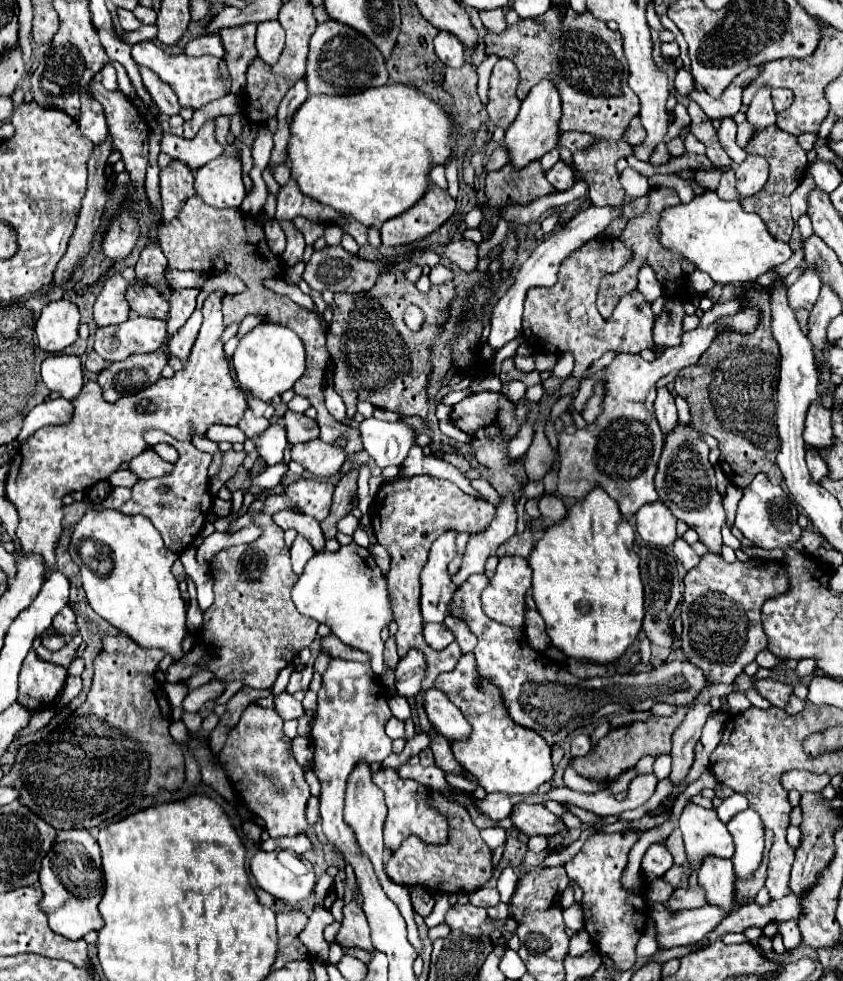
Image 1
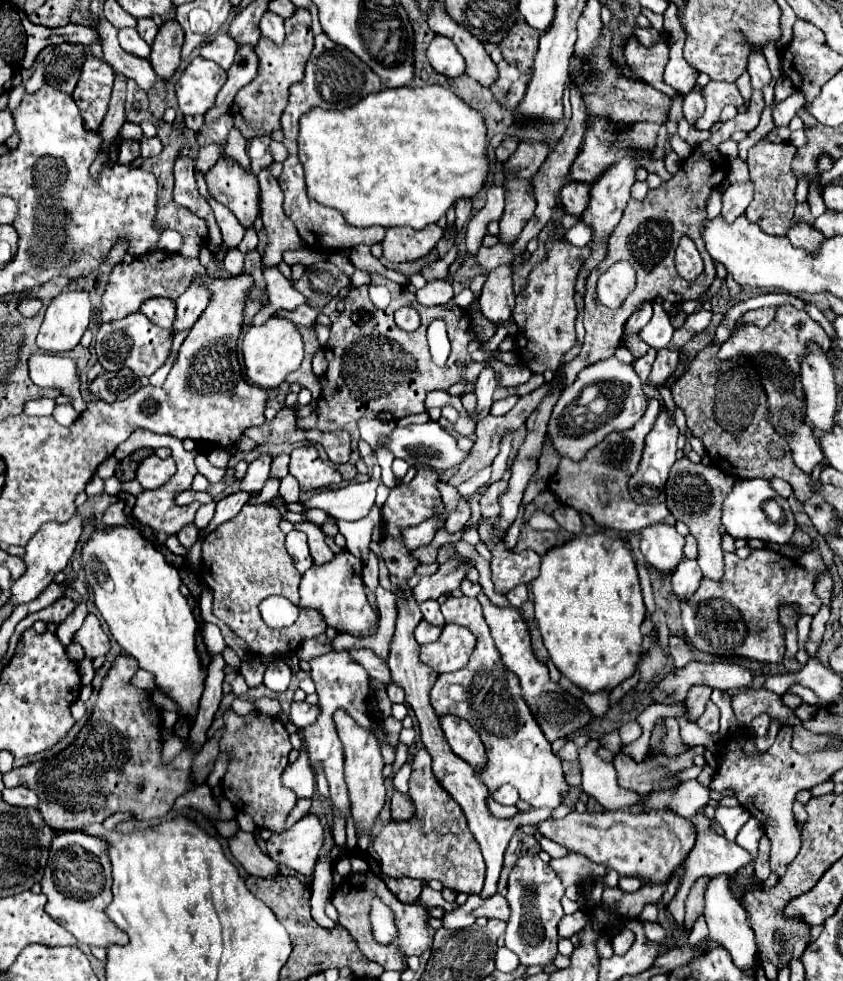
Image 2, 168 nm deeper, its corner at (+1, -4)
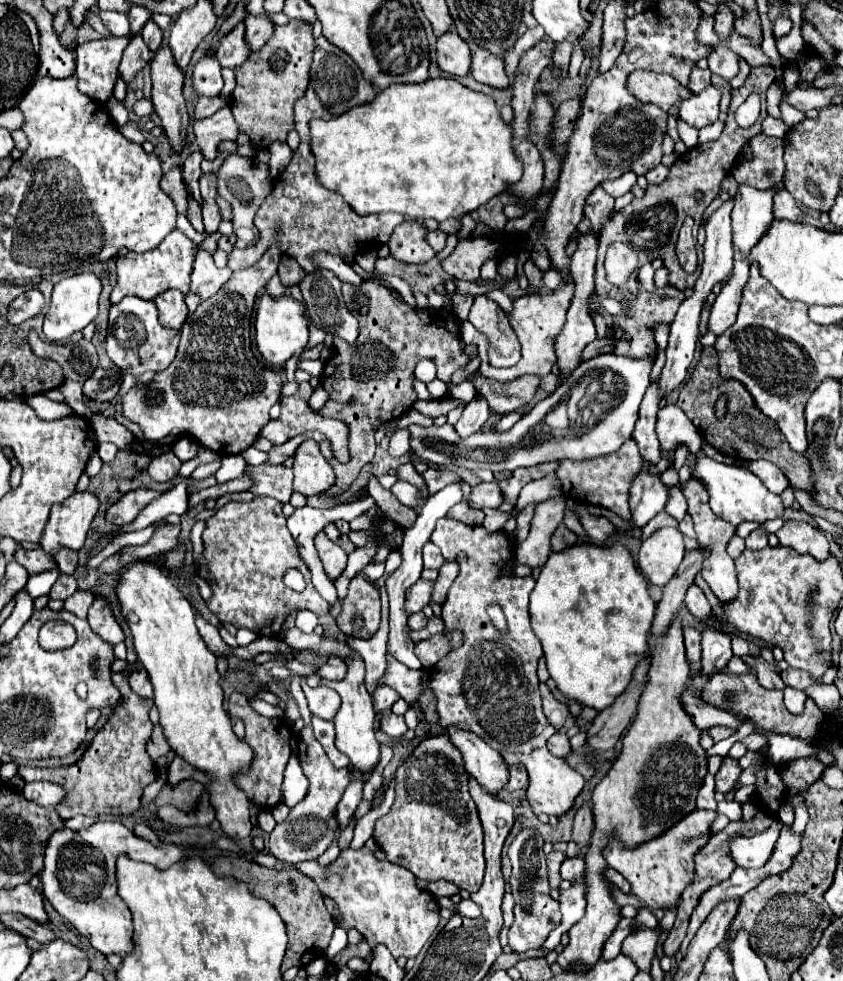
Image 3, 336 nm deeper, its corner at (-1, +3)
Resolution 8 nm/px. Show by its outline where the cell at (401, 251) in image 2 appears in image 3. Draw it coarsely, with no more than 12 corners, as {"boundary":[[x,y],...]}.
{"boundary":[[419,221],[397,225],[387,243],[403,263],[427,263],[435,251]]}

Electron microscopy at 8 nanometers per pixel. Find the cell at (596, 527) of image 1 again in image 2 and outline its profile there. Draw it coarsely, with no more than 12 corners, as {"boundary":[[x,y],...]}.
{"boundary":[[579,534],[541,558],[535,620],[587,692],[641,656],[625,540]]}

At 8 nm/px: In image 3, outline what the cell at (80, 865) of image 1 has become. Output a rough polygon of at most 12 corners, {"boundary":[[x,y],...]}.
{"boundary":[[121,821],[61,829],[43,895],[103,955],[133,951],[115,861],[167,869],[187,857]]}

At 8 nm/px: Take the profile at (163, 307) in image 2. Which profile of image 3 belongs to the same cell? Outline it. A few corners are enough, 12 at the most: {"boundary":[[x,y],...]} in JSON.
{"boundary":[[165,291],[155,299],[159,323],[181,329],[189,315],[181,291]]}

